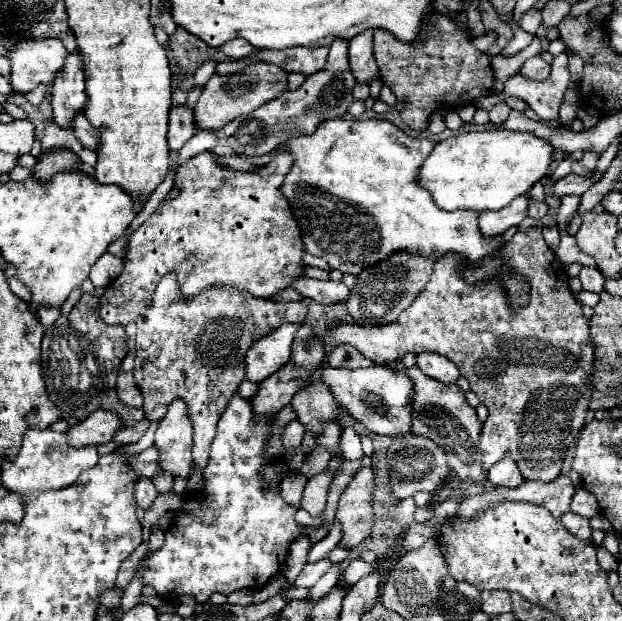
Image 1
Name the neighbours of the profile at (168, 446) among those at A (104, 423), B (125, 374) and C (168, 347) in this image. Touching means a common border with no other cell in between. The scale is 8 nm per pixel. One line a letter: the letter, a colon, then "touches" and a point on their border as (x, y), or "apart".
A: apart
B: apart
C: touches (190, 424)

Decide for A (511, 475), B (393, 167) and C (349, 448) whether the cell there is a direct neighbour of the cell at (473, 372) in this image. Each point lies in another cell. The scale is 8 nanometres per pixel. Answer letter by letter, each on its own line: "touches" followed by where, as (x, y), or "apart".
A: touches (511, 459)
B: touches (466, 267)
C: apart

